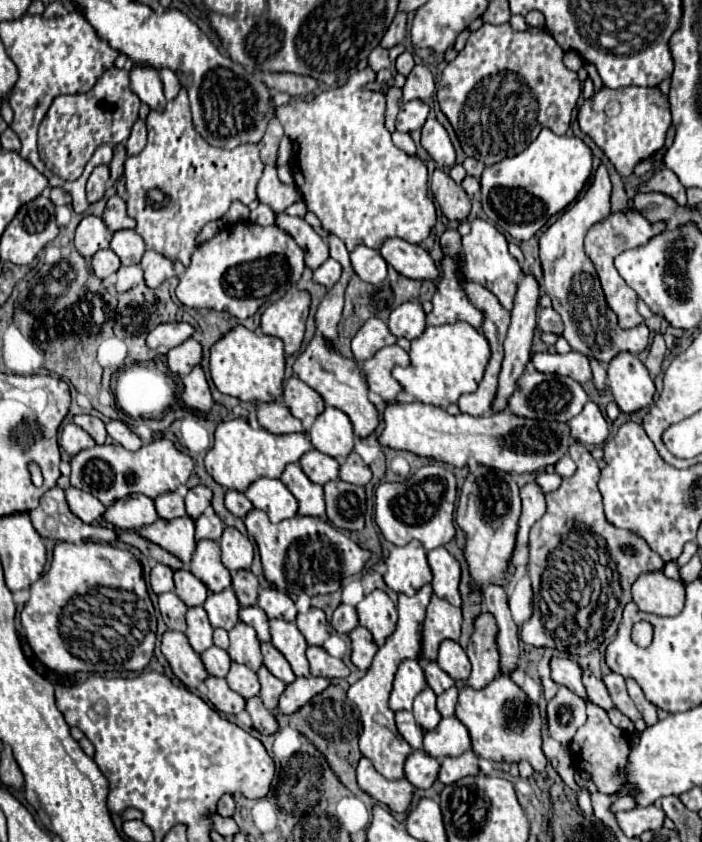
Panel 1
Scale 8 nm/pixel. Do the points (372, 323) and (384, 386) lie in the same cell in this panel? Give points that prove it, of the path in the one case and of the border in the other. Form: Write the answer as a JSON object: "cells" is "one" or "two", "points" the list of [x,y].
{"cells":"two","points":[[359,364],[363,363],[365,360],[368,360],[369,358],[372,358],[379,350],[381,350],[381,348],[397,343]]}

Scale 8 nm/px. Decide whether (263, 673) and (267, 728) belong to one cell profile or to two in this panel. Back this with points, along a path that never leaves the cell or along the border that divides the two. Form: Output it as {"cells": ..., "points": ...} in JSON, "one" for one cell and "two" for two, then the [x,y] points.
{"cells":"two","points":[[259,695],[259,698],[261,698],[261,700],[263,701],[265,708],[267,708],[267,710],[270,710],[272,713],[275,713]]}

